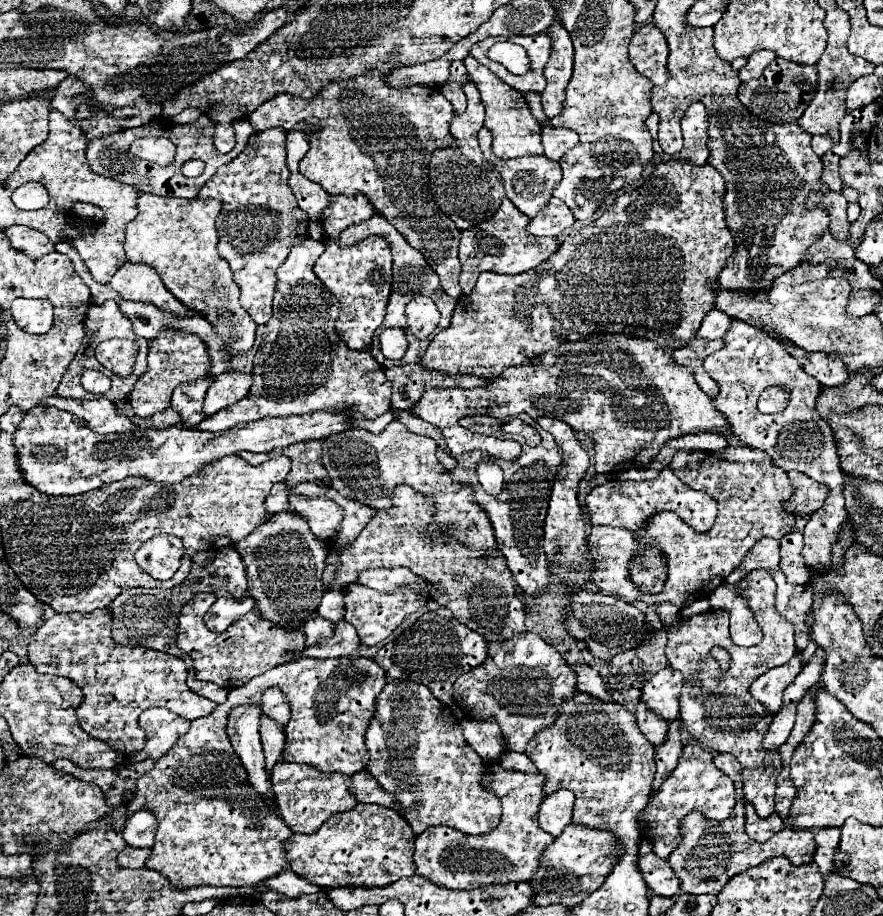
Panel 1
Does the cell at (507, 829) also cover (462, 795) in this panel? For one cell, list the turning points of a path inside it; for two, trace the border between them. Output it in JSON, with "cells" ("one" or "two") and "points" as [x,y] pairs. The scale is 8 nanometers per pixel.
{"cells":"two","points":[[480,835],[494,830],[502,817],[500,797],[497,797],[497,794],[490,788]]}

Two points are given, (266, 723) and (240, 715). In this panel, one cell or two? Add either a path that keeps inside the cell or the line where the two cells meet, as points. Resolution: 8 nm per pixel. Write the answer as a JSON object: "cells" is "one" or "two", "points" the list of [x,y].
{"cells":"two","points":[[263,715],[261,715],[259,735],[261,738],[261,745],[265,754],[265,773],[270,774]]}

